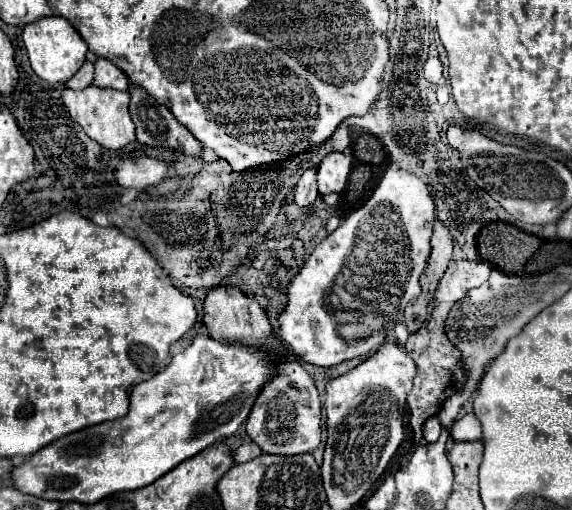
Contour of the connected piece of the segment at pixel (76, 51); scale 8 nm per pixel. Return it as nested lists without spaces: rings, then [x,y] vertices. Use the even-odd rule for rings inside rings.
[[[45,17],[23,29],[23,43],[35,75],[47,83],[67,83],[85,61],[85,41],[73,31],[73,25],[61,17]]]

